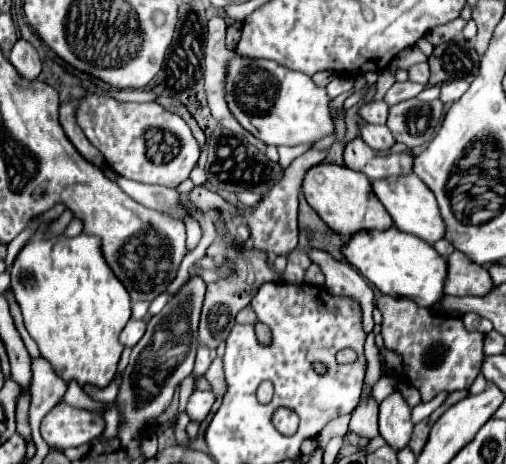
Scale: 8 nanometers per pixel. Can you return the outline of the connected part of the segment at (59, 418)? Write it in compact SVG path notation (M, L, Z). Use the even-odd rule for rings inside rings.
M59 402L41 422L41 436L49 446L71 448L95 440L105 430L101 414Z

